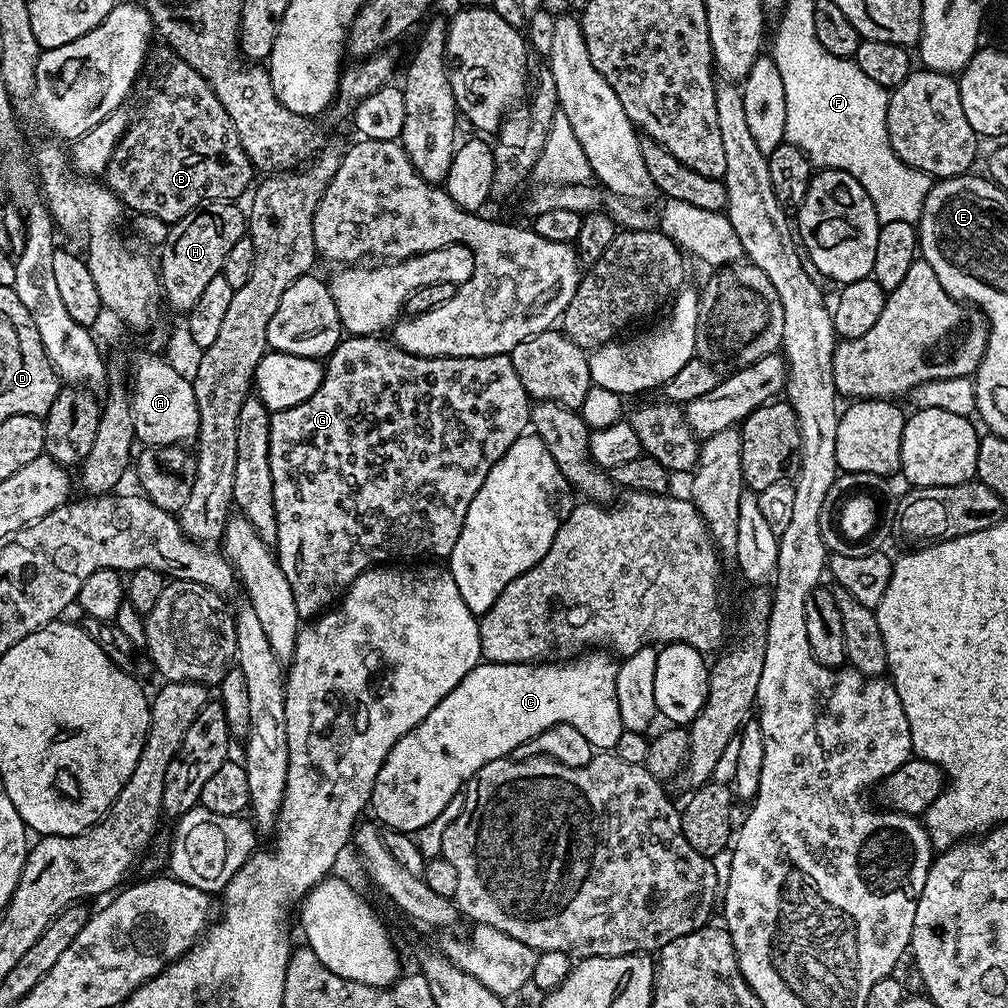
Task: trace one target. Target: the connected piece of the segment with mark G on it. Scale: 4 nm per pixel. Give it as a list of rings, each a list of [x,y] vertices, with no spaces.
[[[349,335],[347,338],[341,339],[332,353],[326,358],[326,367],[324,369],[324,377],[318,386],[318,390],[314,390],[314,394],[310,394],[310,398],[306,398],[306,402],[302,402],[298,406],[290,406],[281,412],[271,413],[270,424],[270,478],[274,478],[274,510],[278,518],[278,534],[276,535],[276,543],[274,551],[276,559],[280,561],[280,569],[282,574],[286,574],[286,582],[290,582],[290,590],[294,594],[294,606],[298,610],[301,618],[315,618],[325,610],[331,609],[347,592],[351,584],[357,583],[363,577],[365,570],[373,566],[379,565],[379,560],[388,560],[391,556],[420,556],[416,558],[428,558],[424,556],[440,556],[447,558],[454,550],[454,542],[458,542],[458,534],[462,534],[462,526],[466,522],[466,510],[470,510],[470,502],[474,502],[474,494],[478,494],[478,490],[482,490],[482,482],[486,482],[486,474],[490,474],[490,470],[494,466],[494,462],[498,462],[498,458],[502,458],[502,454],[506,454],[506,450],[510,450],[510,446],[514,446],[514,442],[519,436],[525,435],[529,431],[529,409],[530,397],[528,391],[522,386],[522,382],[518,378],[518,374],[512,365],[511,355],[507,356],[415,356],[406,350],[402,350],[398,345],[389,342],[387,339],[381,338],[379,335],[374,336],[354,336]]]

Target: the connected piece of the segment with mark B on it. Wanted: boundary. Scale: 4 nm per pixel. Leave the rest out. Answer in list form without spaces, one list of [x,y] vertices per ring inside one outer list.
[[[172,58],[160,85],[149,94],[140,117],[129,123],[114,146],[102,180],[125,209],[132,211],[133,208],[133,213],[162,218],[165,224],[171,226],[190,214],[190,210],[210,200],[239,201],[239,196],[253,187],[252,175],[254,169],[246,150],[242,150],[242,142],[238,142],[238,130],[234,130],[230,114],[226,114],[212,87],[185,60]]]

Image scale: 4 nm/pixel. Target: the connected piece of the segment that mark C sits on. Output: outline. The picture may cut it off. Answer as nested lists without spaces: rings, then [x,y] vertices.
[[[576,658],[571,662],[561,663],[564,664],[561,668],[556,664],[552,664],[553,662],[537,662],[535,664],[490,664],[481,662],[477,664],[475,668],[470,670],[470,674],[466,674],[466,678],[462,678],[462,682],[458,682],[458,686],[454,690],[450,690],[450,694],[446,694],[446,698],[442,698],[442,702],[438,702],[438,706],[434,706],[434,710],[430,710],[430,714],[426,714],[426,718],[417,728],[406,733],[392,747],[390,754],[386,758],[386,762],[382,762],[382,770],[378,770],[378,774],[376,775],[372,799],[370,801],[370,812],[373,812],[377,816],[375,819],[384,828],[393,828],[396,832],[416,834],[420,828],[432,822],[434,818],[438,818],[442,810],[446,808],[446,804],[455,795],[462,792],[462,789],[468,783],[468,779],[478,770],[482,770],[482,766],[486,766],[486,762],[494,762],[495,760],[511,757],[513,750],[519,744],[526,742],[530,738],[534,738],[538,734],[542,734],[547,728],[555,724],[569,724],[570,726],[574,726],[574,730],[582,730],[582,735],[586,737],[586,742],[590,742],[593,749],[615,749],[618,738],[624,733],[625,729],[619,718],[618,702],[615,701],[613,689],[610,687],[610,668],[608,672],[608,664],[604,660],[588,661],[584,659]]]

